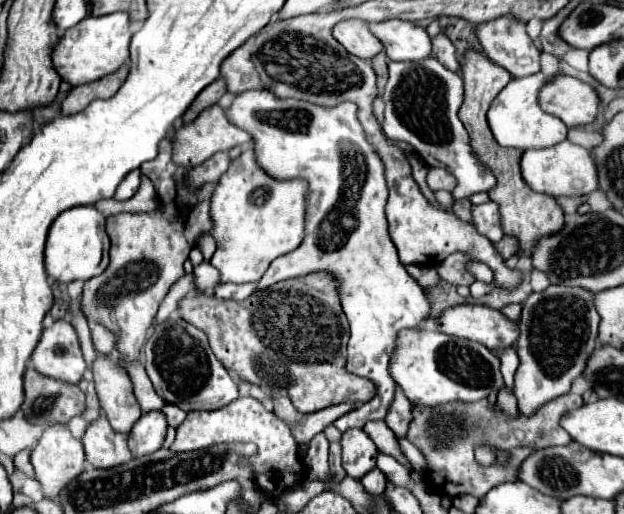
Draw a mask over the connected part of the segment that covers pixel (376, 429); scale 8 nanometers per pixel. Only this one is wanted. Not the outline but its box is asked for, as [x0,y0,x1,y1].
[364,420,412,470]

